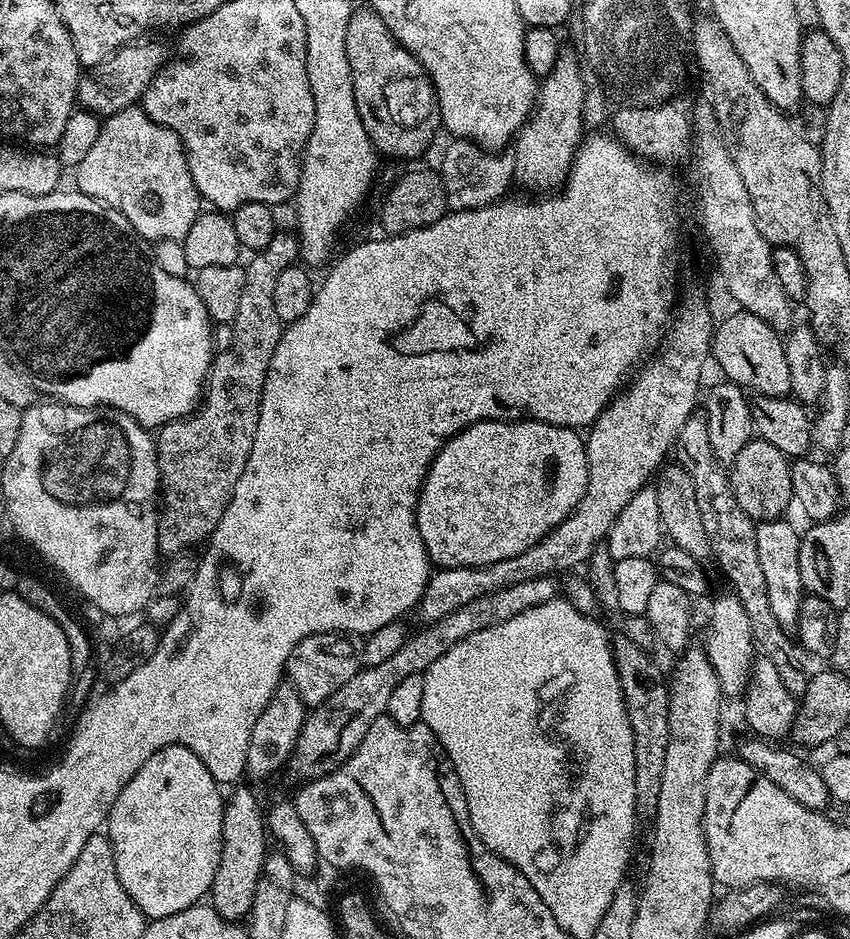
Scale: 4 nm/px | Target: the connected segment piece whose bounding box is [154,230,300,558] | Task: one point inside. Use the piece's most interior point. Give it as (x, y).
(200, 457)

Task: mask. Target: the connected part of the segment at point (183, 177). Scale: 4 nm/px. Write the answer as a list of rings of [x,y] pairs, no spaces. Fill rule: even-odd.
[[[140,106],[115,112],[101,123],[98,139],[94,141],[94,146],[90,146],[86,158],[82,158],[82,162],[74,170],[74,176],[75,187],[79,191],[118,210],[145,242],[162,239],[183,241],[186,230],[194,226],[196,217],[202,211],[202,197],[194,186],[194,178],[190,174],[188,159],[178,134],[151,120]]]

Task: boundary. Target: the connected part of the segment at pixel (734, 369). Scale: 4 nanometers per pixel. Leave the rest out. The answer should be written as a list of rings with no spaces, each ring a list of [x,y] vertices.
[[[736,310],[733,316],[715,325],[712,334],[711,359],[725,372],[733,384],[756,396],[787,397],[790,386],[790,366],[786,362],[786,350],[781,333],[762,318],[743,310]]]

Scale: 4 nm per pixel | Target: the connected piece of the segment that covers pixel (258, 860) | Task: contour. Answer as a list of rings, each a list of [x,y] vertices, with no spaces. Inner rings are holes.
[[[236,786],[227,793],[224,805],[224,845],[220,851],[218,870],[214,874],[210,906],[223,920],[240,922],[251,913],[254,906],[254,890],[258,878],[262,874],[262,866],[266,855],[266,824],[256,811],[260,808],[260,800],[248,788]]]

